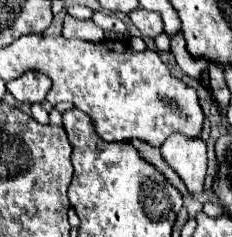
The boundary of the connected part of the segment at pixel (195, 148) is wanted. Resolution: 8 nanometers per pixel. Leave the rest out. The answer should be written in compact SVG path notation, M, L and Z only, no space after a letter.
M173 132L173 136L163 142L161 154L181 176L191 194L203 190L207 172L207 144L201 138L189 140L189 136L181 136L181 132Z

